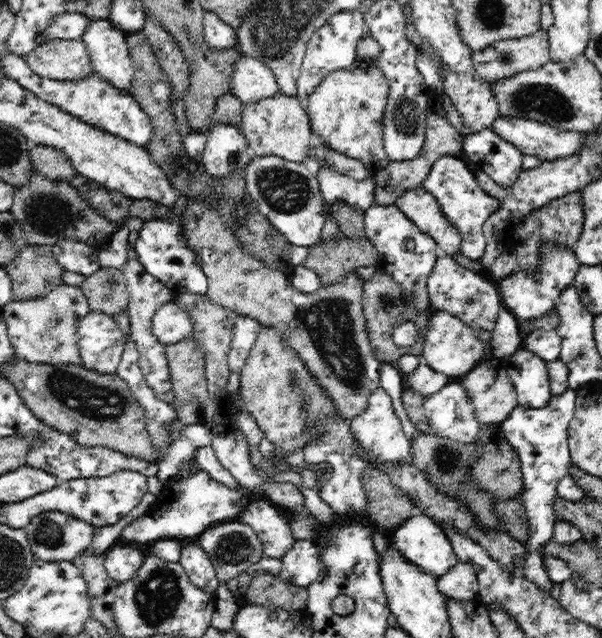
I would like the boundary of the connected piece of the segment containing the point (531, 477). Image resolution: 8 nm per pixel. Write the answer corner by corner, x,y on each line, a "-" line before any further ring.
568,388
560,395
553,395
545,406
538,409
516,406
501,422
501,430
508,443
519,455
524,491
520,503
526,508
530,538
526,542
529,555
525,562
524,577
534,582
540,591
550,593
553,581
544,568
543,545
553,540
554,525
557,520
554,503
557,499
557,486
560,479
568,475
571,455
568,449
568,426
574,415
577,391

